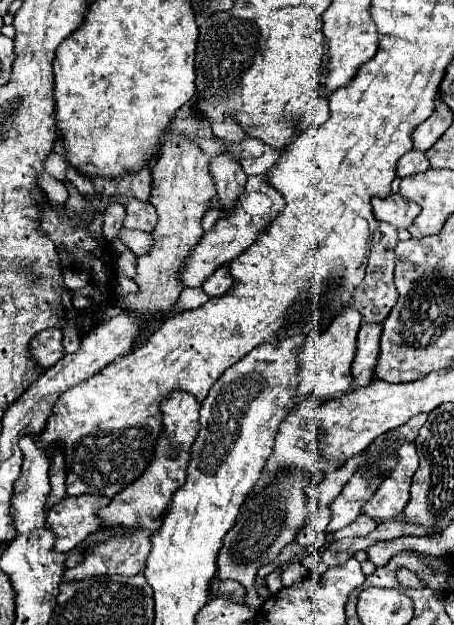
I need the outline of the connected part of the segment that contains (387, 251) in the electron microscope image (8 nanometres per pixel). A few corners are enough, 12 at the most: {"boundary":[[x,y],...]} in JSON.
{"boundary":[[380,221],[366,279],[354,291],[364,323],[384,321],[398,299],[398,229]]}

